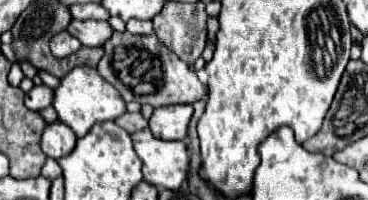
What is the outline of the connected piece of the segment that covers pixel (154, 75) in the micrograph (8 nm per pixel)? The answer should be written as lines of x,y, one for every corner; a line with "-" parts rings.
114,32
104,44
104,58
100,60
100,76
106,78
124,98
124,102
150,104
152,108
170,104
194,104
206,96
206,86
198,80
194,70
188,70
176,54
172,54
154,34
134,36
128,32

